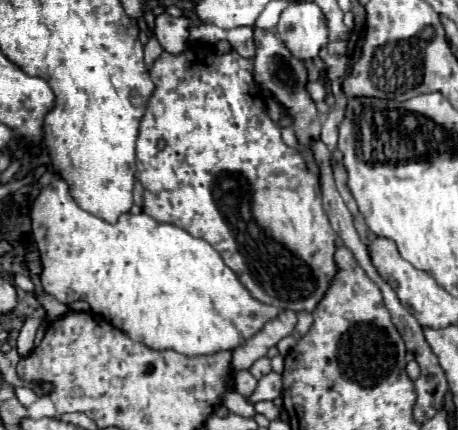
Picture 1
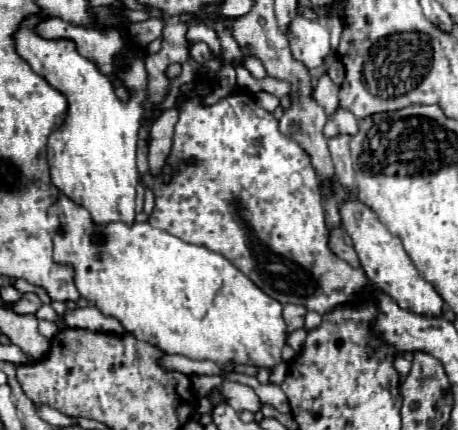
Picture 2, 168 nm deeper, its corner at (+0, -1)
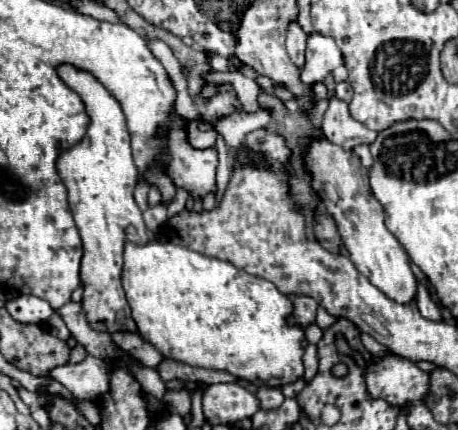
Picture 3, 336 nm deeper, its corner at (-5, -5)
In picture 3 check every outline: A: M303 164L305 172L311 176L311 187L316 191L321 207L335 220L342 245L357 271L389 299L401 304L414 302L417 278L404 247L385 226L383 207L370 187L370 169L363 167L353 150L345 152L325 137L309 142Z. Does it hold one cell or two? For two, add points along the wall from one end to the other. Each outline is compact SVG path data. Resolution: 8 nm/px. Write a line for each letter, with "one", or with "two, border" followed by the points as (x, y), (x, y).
A: one

